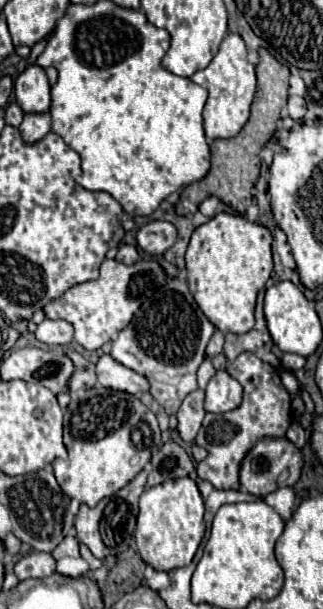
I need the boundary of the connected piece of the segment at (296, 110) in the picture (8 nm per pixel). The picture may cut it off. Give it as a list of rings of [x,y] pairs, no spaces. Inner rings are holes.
[[[289,97],[287,111],[289,111],[289,117],[291,117],[291,119],[301,119],[301,117],[305,115],[305,111],[307,111],[305,99],[303,99],[303,97]]]

